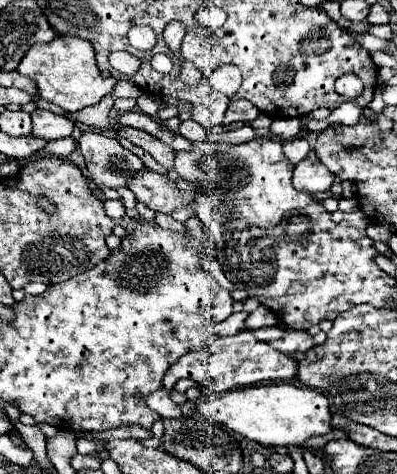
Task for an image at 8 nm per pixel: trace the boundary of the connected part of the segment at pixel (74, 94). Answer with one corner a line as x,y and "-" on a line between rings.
63,35
55,37
51,43
35,43
33,47
29,47
17,71
37,81
41,99
59,105
67,113
99,103
105,95
113,91
117,83
117,79
101,75
95,61
95,49
89,41
77,37
63,37

